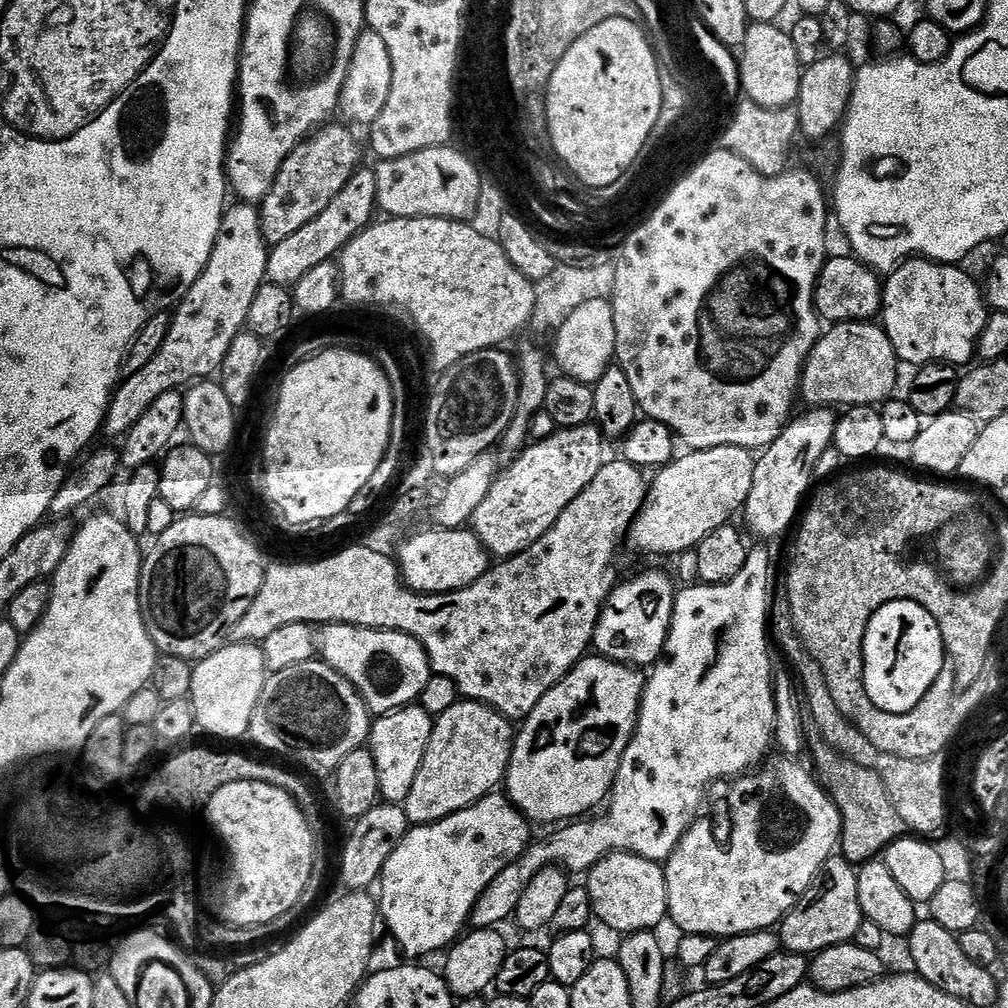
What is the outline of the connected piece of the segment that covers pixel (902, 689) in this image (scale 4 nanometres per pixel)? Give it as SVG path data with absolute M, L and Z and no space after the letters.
M895 600L883 604L870 618L868 629L864 635L864 685L866 694L878 710L886 710L890 714L906 714L926 698L932 688L937 687L940 671L946 668L946 653L940 622L918 602L913 600Z

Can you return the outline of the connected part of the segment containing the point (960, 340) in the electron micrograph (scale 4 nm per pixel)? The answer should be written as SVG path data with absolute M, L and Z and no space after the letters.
M909 258L904 263L898 265L898 267L892 269L887 273L886 279L883 281L882 287L884 290L884 302L882 305L882 327L890 338L890 342L894 346L896 351L897 361L903 362L904 360L908 364L916 364L915 366L923 366L931 364L933 362L939 362L942 364L950 364L953 366L961 366L967 362L971 356L975 357L978 352L978 345L980 343L980 335L982 330L986 326L988 317L990 315L989 305L986 303L986 292L983 287L980 288L976 285L976 280L968 272L963 272L963 267L955 264L938 264L934 260L925 260L923 258Z

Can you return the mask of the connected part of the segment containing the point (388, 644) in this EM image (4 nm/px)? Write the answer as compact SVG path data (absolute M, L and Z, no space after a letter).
M325 624L318 632L318 652L358 690L373 717L415 705L433 676L428 651L410 634L353 624Z

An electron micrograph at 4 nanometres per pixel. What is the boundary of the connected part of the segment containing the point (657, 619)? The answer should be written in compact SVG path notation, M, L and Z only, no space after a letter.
M644 572L625 584L624 581L617 583L600 612L592 648L605 660L635 666L640 670L655 665L664 655L668 631L672 625L677 593L672 584L674 585L673 577L668 577L664 572Z

